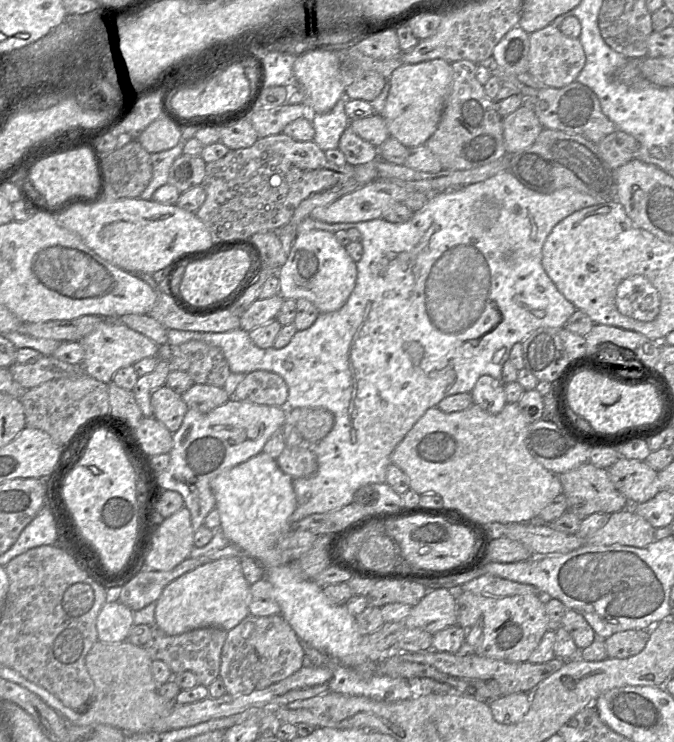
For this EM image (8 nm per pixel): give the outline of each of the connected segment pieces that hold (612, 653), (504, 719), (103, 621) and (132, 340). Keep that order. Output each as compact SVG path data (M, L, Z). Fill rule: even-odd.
M626 630L604 640L609 658L625 659L639 654L650 637L649 630Z
M517 692L489 702L494 719L501 724L516 724L527 714L531 706L530 693Z
M115 599L101 608L96 622L98 640L105 643L128 641L133 623L133 613L128 606Z
M118 319L102 320L92 332L80 340L85 351L81 363L83 373L103 383L110 383L116 371L147 358L157 357L159 346L143 334L130 329Z

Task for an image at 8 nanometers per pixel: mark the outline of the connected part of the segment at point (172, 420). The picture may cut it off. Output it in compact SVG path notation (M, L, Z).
M166 385L156 389L151 394L150 403L153 417L164 424L172 433L180 428L189 409L181 395Z

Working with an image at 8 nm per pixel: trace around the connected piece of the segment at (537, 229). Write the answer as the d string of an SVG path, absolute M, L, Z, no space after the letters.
M506 170L482 182L429 195L426 205L415 212L412 218L405 223L391 223L383 218L354 223L325 223L309 216L299 225L299 232L317 229L334 234L339 230L348 231L351 228L356 228L362 234L363 256L356 263L356 284L342 308L335 312L320 313L311 327L297 331L289 344L281 349L259 348L250 339L249 332L242 329L223 333L169 329L167 330L168 344L175 349L175 353L178 346L191 340L202 341L218 347L223 352L232 373L248 374L257 370L265 370L281 376L288 387L286 409L324 408L334 415L332 430L312 446L318 461L317 473L309 478L293 479L296 509L291 515L291 525L294 525L311 514L326 513L349 505L353 502L355 492L362 486L386 482L386 473L391 464L392 452L429 408L437 407L438 403L448 396L471 393L478 378L482 375L490 375L502 380L503 365L508 360L514 344L524 341L531 332L538 328L561 329L565 326L569 317L576 311L576 307L557 289L546 273L542 265L543 245L555 225L564 218L581 209L602 203L604 203L602 199L597 199L573 188L562 188L549 194L539 193L527 188L510 170Z

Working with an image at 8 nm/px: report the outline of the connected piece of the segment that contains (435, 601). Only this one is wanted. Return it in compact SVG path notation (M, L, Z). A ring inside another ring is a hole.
M446 588L428 590L404 619L407 628L420 628L432 635L457 625L456 595Z

